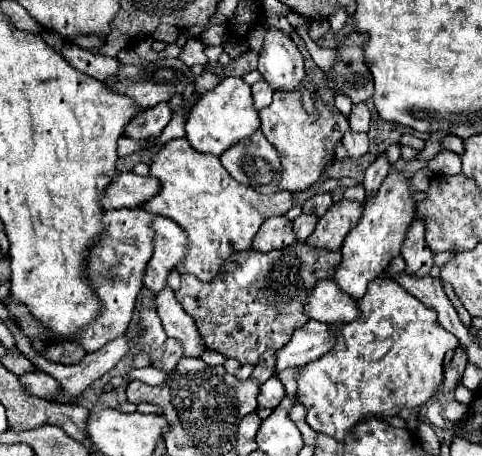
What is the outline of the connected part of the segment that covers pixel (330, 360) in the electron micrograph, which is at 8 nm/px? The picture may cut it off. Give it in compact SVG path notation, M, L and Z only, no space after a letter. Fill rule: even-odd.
M381 274L375 280L371 280L365 296L357 300L361 316L351 322L335 322L329 324L329 332L335 340L335 346L319 360L313 360L311 364L299 368L297 384L297 400L305 406L307 416L305 422L315 430L329 436L335 436L337 440L343 440L347 432L359 422L365 414L383 414L383 416L395 416L401 408L417 408L425 404L443 382L443 356L447 350L453 350L459 346L459 340L451 332L447 332L443 326L439 326L435 310L427 308L421 300L405 292L395 280Z

